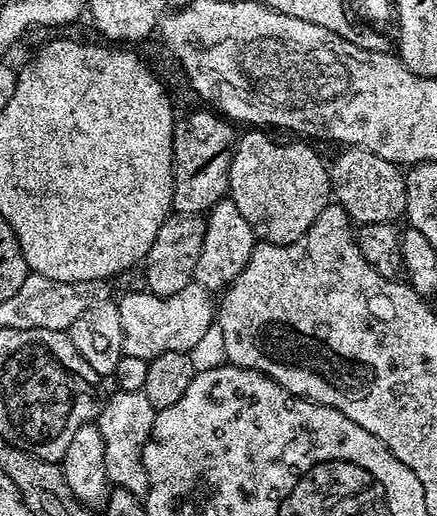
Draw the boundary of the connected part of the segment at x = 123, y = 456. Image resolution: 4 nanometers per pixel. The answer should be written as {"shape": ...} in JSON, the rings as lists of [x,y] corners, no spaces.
{"shape":[[[113,390],[113,395],[103,400],[98,416],[98,426],[102,433],[102,441],[106,445],[106,473],[109,484],[113,488],[130,493],[135,499],[144,500],[148,496],[148,478],[146,477],[146,465],[144,464],[144,446],[152,432],[152,426],[156,420],[157,408],[146,401],[143,391],[138,393],[126,393]]]}

